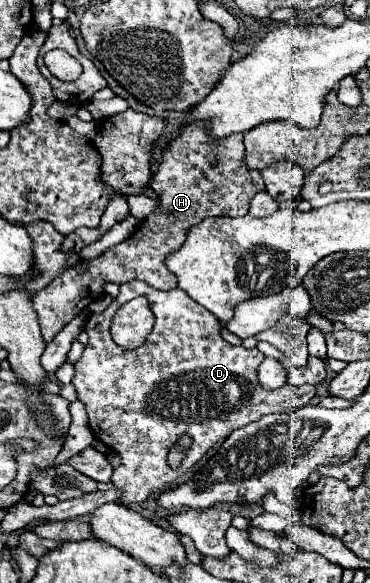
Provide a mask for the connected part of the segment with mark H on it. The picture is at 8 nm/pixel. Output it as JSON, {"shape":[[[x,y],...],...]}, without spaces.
{"shape":[[[196,120],[194,124],[186,124],[180,128],[178,138],[174,138],[162,152],[162,164],[160,170],[154,174],[150,186],[160,194],[160,206],[154,214],[150,214],[134,232],[134,236],[126,238],[124,242],[112,246],[110,250],[106,250],[102,256],[94,258],[88,262],[88,272],[84,276],[76,276],[76,272],[72,268],[66,270],[66,274],[58,276],[48,288],[44,288],[42,292],[34,294],[32,302],[34,302],[34,310],[38,314],[38,322],[40,322],[40,330],[42,336],[46,338],[46,342],[50,342],[84,306],[88,306],[94,298],[98,298],[102,294],[102,284],[104,282],[116,282],[116,284],[124,284],[130,280],[142,280],[148,286],[156,288],[156,290],[172,290],[178,286],[176,276],[168,270],[166,266],[166,256],[176,252],[186,238],[186,232],[190,226],[202,222],[208,216],[246,216],[248,214],[248,206],[250,200],[254,198],[256,192],[264,190],[264,182],[260,172],[248,170],[246,162],[244,162],[244,144],[242,138],[244,134],[230,134],[224,136],[220,140],[212,140],[208,136],[208,122],[200,122]]]}

